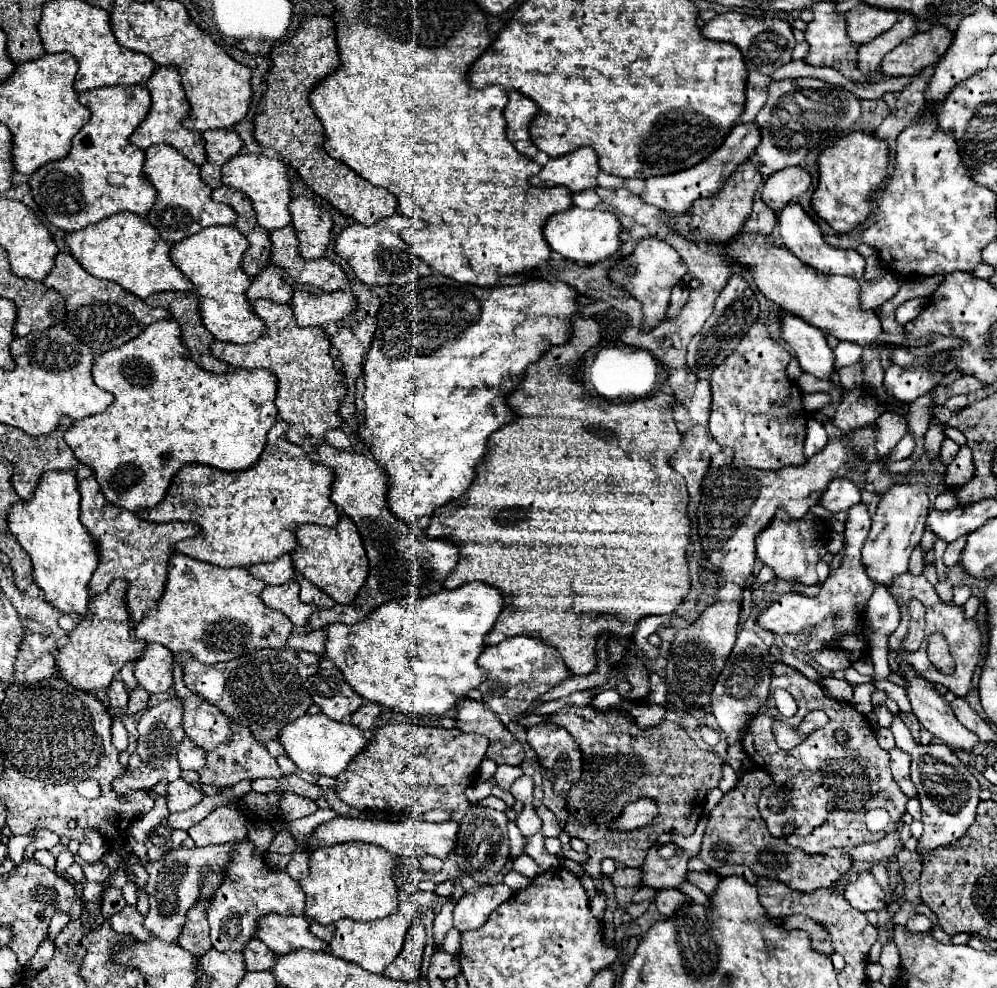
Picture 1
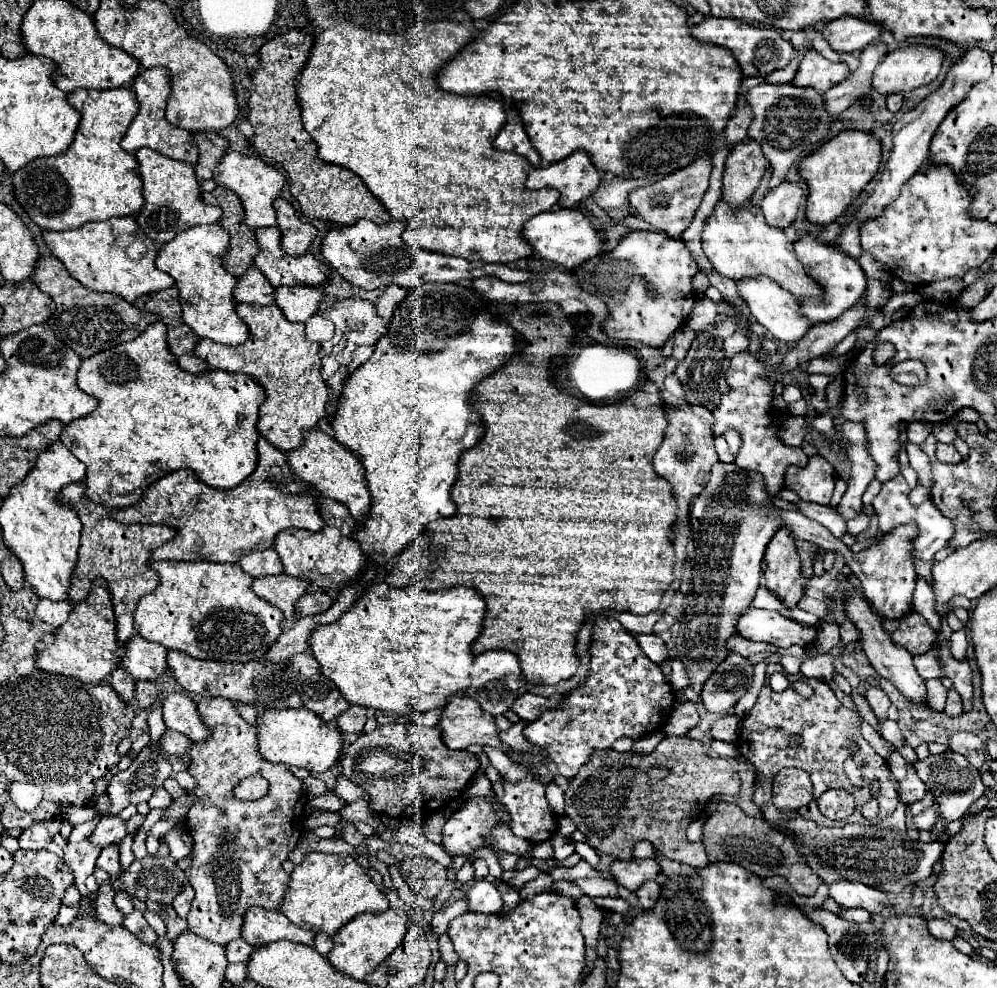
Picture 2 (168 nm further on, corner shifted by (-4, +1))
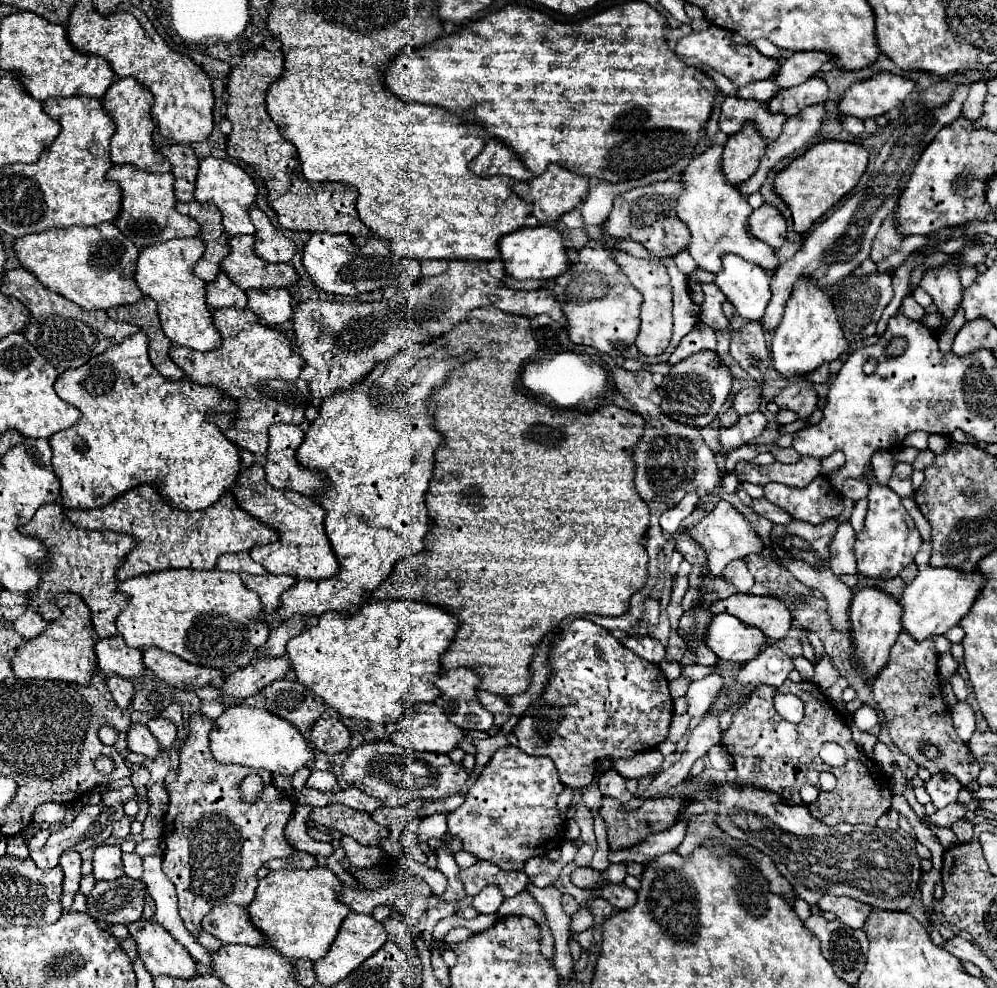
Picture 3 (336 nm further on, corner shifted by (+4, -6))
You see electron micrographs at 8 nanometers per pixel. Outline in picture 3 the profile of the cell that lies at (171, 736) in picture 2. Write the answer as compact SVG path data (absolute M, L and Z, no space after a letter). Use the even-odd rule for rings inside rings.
M133 724L127 732L127 742L129 742L129 750L145 754L149 758L155 758L163 752L161 744L153 734L149 734L149 728L145 724Z

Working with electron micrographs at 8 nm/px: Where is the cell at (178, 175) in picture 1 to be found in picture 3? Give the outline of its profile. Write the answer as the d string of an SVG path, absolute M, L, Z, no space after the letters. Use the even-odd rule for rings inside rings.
M117 164L107 172L109 180L117 180L123 188L123 208L115 224L119 230L137 246L153 246L157 242L173 240L173 238L187 238L187 236L197 236L201 232L201 226L193 222L193 218L183 216L175 210L177 198L175 198L175 188L173 188L173 174L149 174L145 170L139 170L133 164Z

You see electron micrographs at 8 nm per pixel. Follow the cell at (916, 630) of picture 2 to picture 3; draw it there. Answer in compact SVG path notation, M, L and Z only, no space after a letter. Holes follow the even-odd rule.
M901 630L895 646L891 648L889 662L873 678L873 696L879 708L885 712L885 728L891 740L901 752L911 756L919 766L925 766L931 774L951 772L963 786L969 786L979 776L979 762L969 750L969 746L957 738L953 722L949 718L949 708L943 702L941 688L937 686L937 650L931 638L917 642L909 632ZM929 742L939 748L937 758L925 758L919 744Z

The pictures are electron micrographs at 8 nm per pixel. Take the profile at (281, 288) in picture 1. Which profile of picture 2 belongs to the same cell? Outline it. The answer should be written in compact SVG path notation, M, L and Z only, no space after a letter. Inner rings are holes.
M251 265L245 275L237 279L237 287L233 291L233 299L239 303L253 303L253 305L271 305L273 303L273 285L265 281L263 273Z

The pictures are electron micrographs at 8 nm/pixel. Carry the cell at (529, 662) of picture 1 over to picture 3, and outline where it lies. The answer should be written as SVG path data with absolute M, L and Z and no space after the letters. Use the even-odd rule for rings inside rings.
M455 668L441 672L435 686L441 694L441 708L449 714L451 722L465 730L489 730L493 726L493 714L489 714L479 698L477 684L481 678L469 668Z

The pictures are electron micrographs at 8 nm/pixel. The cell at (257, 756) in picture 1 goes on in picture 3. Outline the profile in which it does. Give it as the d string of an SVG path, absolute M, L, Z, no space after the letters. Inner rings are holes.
M201 712L191 714L189 718L189 738L179 754L179 776L167 786L169 792L169 810L165 814L165 856L163 872L175 884L179 898L179 914L185 922L185 928L197 936L201 932L201 922L205 914L219 904L237 904L247 908L257 890L257 868L261 868L271 858L287 858L293 848L285 838L285 826L295 810L291 798L275 788L273 776L267 770L249 770L237 764L221 764L213 758L209 748L209 734L213 730L213 720L205 718ZM259 774L265 782L263 796L255 804L245 804L239 796L239 784L245 776Z

